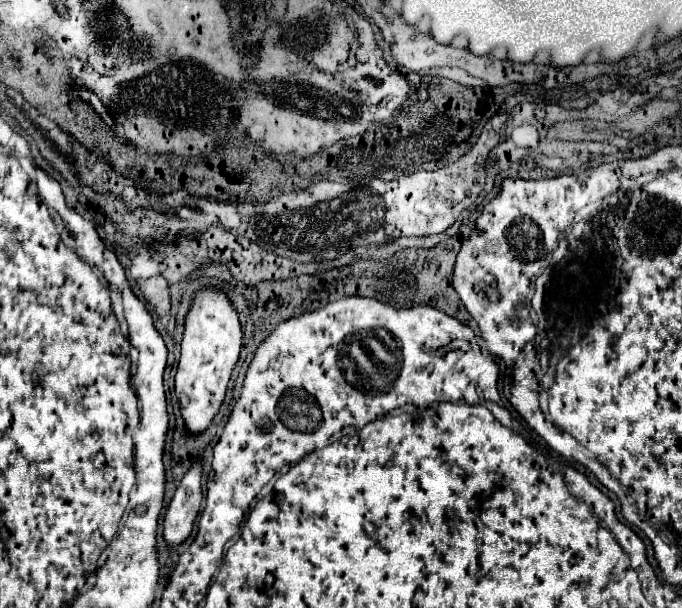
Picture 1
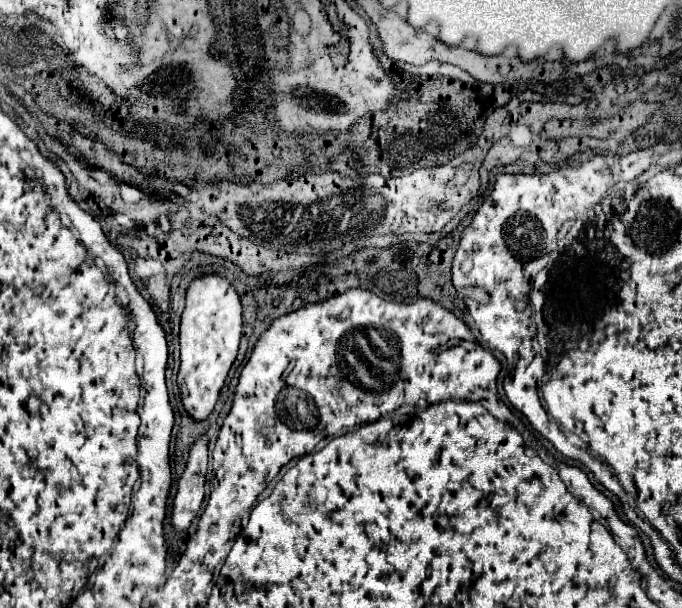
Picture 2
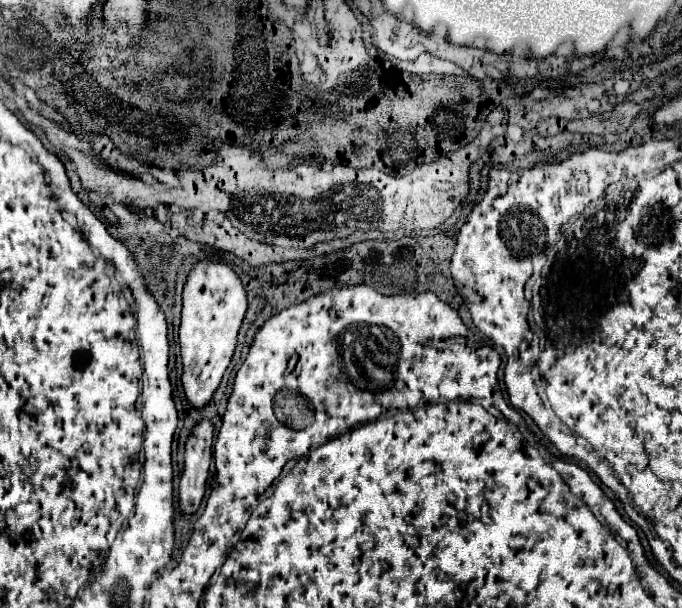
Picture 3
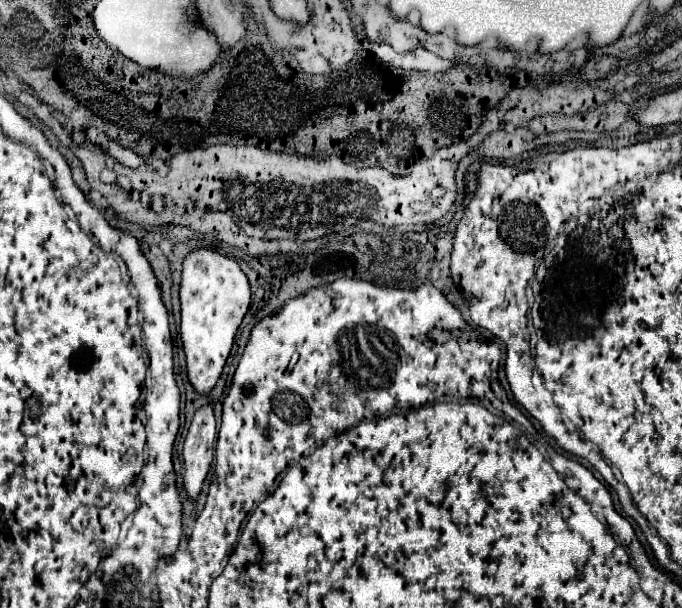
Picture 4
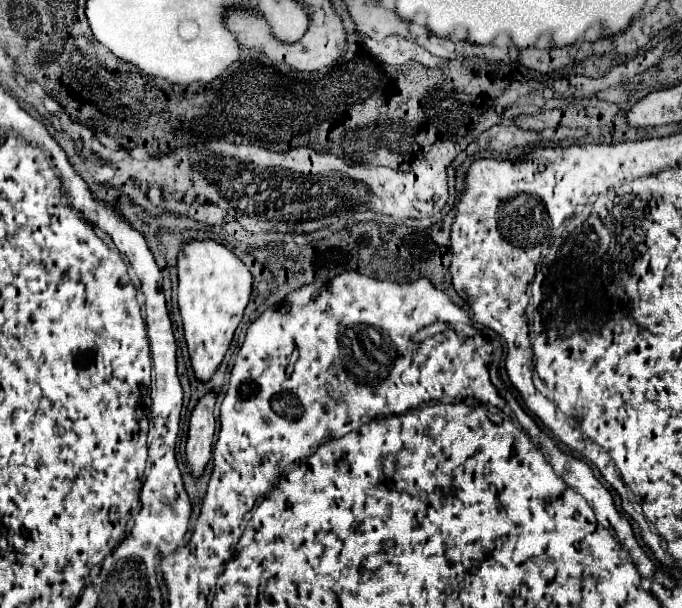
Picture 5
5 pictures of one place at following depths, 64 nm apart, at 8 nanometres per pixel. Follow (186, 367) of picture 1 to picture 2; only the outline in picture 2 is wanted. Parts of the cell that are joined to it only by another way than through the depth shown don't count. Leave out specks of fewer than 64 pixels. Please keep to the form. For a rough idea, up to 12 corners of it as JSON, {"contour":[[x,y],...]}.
{"contour":[[222,276],[196,278],[180,324],[178,388],[206,420],[242,338]]}

